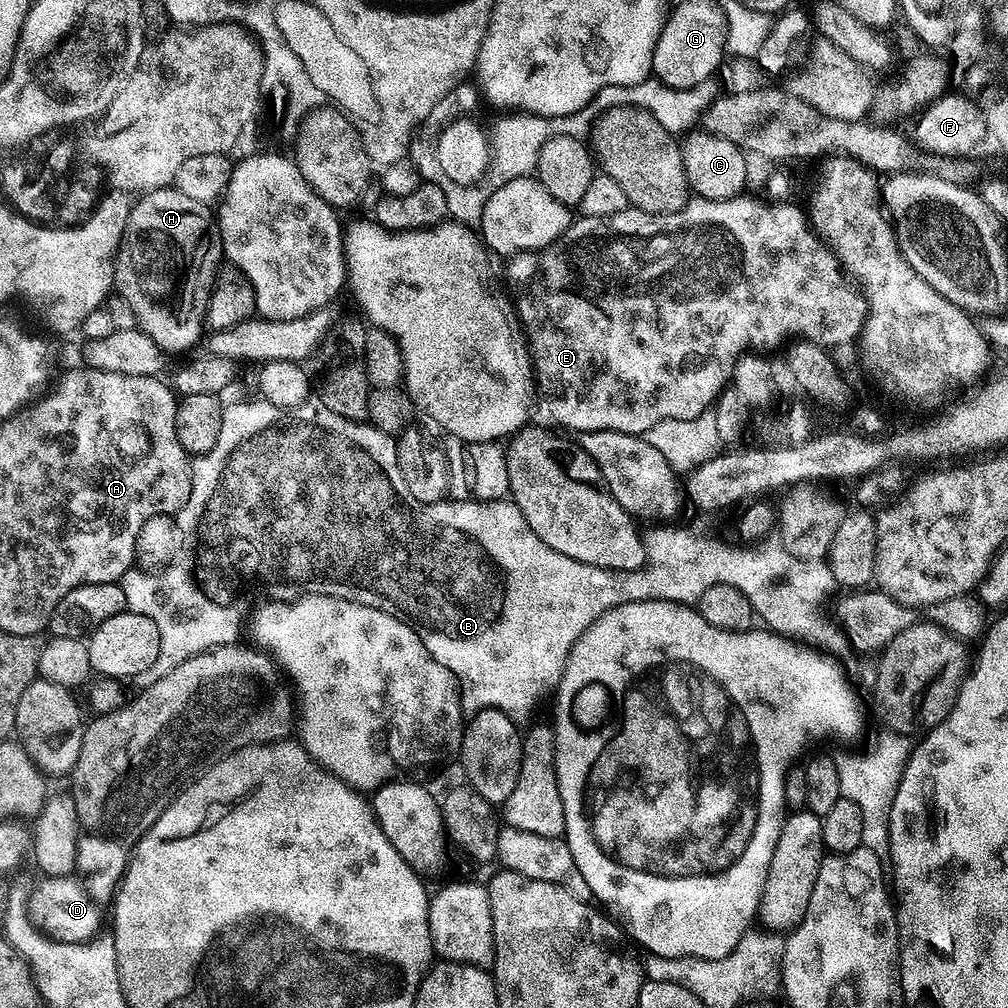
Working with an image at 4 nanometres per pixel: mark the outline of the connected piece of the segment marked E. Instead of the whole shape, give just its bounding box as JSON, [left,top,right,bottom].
[507,194,870,436]

